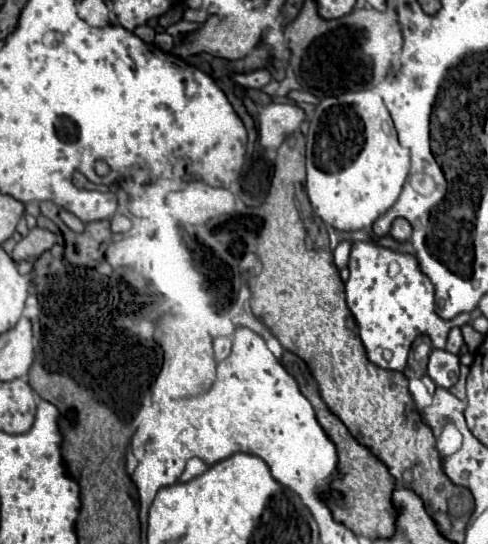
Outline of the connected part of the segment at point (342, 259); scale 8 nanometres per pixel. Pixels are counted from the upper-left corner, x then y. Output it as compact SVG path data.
M341 241L341 243L337 245L337 249L333 251L333 255L335 255L335 265L337 265L339 269L343 269L343 267L347 265L351 247L353 247L353 241Z

